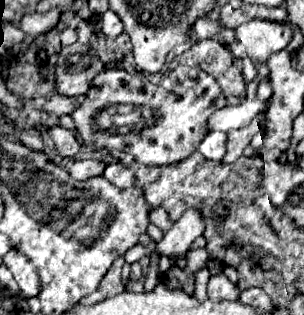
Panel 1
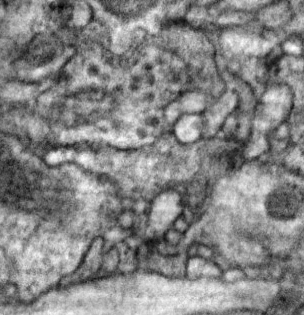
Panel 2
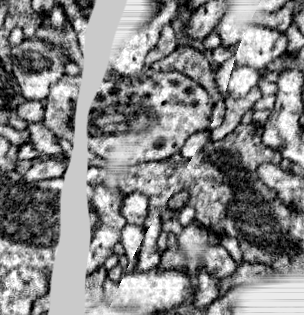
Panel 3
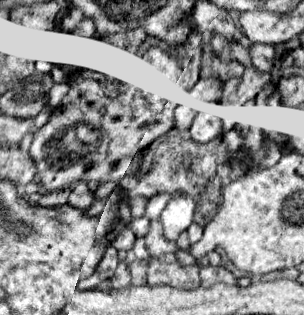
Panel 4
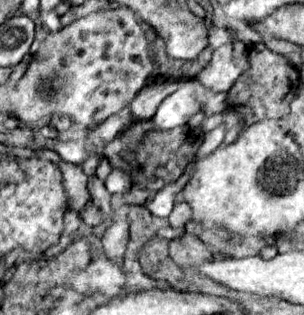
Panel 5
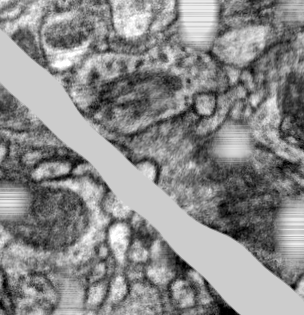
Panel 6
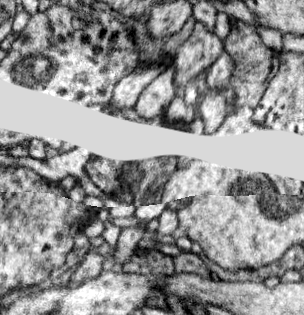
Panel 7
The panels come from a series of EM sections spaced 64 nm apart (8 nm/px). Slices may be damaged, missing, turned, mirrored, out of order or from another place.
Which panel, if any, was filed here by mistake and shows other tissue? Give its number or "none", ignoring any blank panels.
none

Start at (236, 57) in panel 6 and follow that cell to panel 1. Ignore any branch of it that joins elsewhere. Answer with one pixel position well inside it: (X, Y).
(258, 38)

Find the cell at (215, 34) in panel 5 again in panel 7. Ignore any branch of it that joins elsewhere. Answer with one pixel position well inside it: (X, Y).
(205, 11)

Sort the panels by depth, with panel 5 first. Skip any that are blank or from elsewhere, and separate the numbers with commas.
5, 7, 4, 2, 1, 3, 6

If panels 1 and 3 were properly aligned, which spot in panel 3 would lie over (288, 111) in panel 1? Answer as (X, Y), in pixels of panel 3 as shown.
(292, 109)

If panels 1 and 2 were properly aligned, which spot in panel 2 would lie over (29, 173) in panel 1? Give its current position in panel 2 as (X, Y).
(4, 162)

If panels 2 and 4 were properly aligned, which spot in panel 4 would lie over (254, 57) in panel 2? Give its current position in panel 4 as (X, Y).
(270, 47)

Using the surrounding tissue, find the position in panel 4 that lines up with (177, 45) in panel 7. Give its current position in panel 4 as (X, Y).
(230, 74)

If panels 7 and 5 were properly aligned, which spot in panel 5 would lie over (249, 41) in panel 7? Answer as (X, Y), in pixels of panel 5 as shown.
(268, 61)

